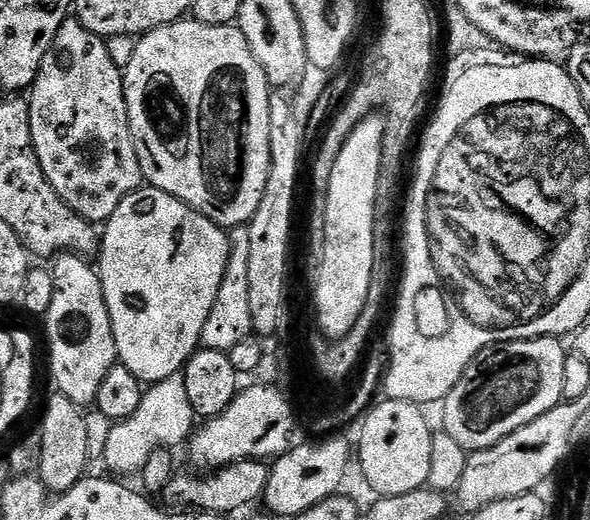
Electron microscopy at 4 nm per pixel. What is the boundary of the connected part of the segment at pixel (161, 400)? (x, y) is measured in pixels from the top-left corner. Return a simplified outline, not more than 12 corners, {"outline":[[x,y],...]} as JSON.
{"outline":[[182,373],[148,385],[114,425],[85,414],[89,459],[138,475],[149,454],[190,439],[197,416]]}

